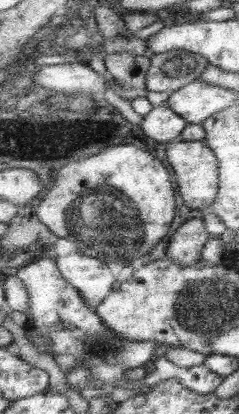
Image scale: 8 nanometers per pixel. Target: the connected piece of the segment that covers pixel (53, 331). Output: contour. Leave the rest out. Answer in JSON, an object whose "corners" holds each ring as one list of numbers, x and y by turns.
{"corners":[[53,254,20,268,16,275,26,284,31,295,28,323,39,334,51,339,53,347,49,349,50,355,66,373,80,364,93,373,93,383,87,387,85,394,96,393,95,382,102,381,105,387,113,388,112,383,125,379,124,373,128,369,147,369,153,364,152,356,159,343,130,341,109,329,97,312,89,308,86,298,62,275]]}

